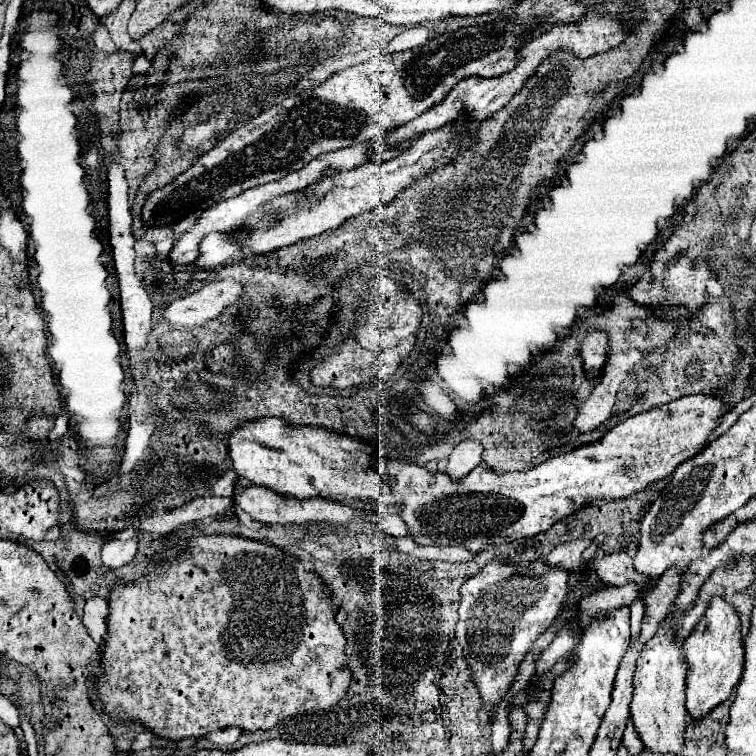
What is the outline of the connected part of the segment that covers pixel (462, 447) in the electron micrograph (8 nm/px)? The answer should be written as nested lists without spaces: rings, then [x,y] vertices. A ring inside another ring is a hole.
[[[463,440],[449,456],[447,474],[453,482],[465,478],[475,466],[483,464],[483,446],[479,440]]]

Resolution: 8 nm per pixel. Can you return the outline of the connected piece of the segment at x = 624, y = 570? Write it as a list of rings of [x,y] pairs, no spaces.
[[[607,552],[595,556],[593,570],[601,582],[609,586],[623,586],[625,582],[637,582],[637,572],[633,570],[631,558],[625,552]]]

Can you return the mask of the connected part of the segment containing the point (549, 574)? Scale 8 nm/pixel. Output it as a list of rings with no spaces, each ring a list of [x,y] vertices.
[[[493,558],[473,578],[461,584],[455,638],[463,648],[473,684],[481,694],[485,714],[491,722],[495,720],[501,698],[517,676],[519,664],[525,660],[535,640],[561,612],[567,598],[561,594],[561,578],[567,578],[569,574],[571,572],[561,570],[561,566],[551,566],[543,560],[511,564],[501,558]]]

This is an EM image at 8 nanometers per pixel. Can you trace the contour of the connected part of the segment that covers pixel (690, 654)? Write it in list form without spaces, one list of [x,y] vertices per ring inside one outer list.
[[[711,598],[705,614],[699,624],[685,640],[685,658],[687,658],[687,712],[693,718],[705,716],[711,708],[727,700],[737,686],[743,672],[743,638],[741,638],[741,620],[739,614],[725,598]]]

